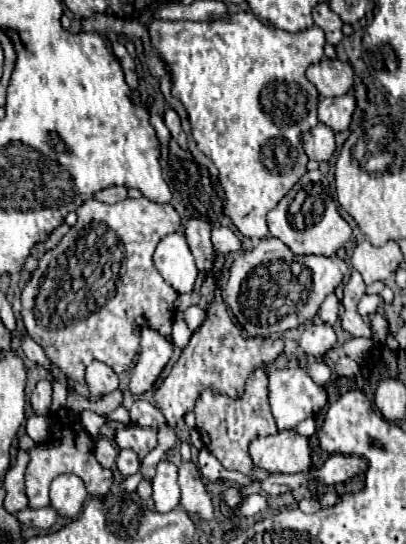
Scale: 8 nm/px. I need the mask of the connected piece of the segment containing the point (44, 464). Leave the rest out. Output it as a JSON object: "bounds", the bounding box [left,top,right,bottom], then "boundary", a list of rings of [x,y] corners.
{"bounds":[25,409,111,509],"boundary":[[[61,409],[51,415],[51,439],[35,449],[29,451],[31,461],[27,465],[25,473],[25,485],[27,485],[27,497],[29,497],[29,507],[39,509],[49,505],[49,485],[59,473],[75,473],[79,475],[87,491],[95,497],[103,497],[109,487],[111,487],[111,469],[103,469],[97,459],[95,459],[95,445],[91,435],[81,427],[79,419],[73,417],[69,411]]]}

